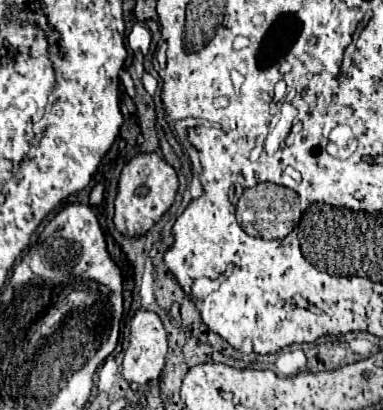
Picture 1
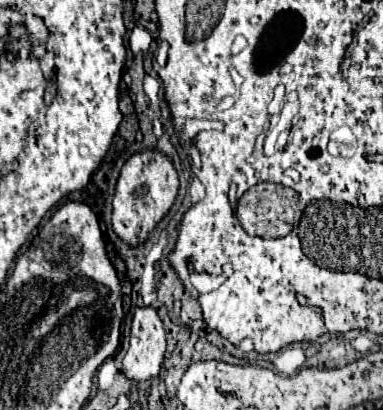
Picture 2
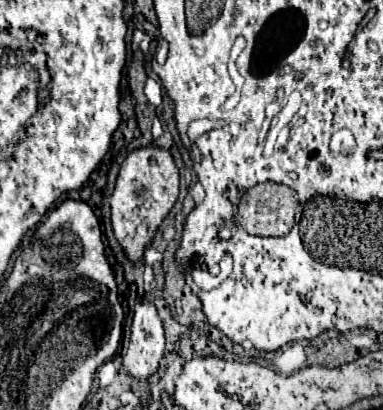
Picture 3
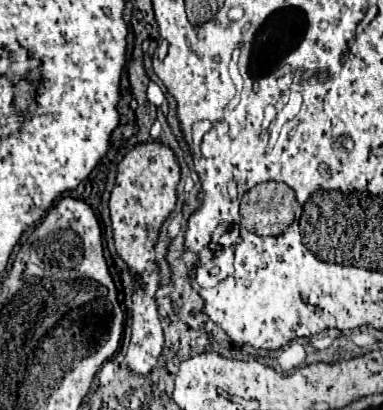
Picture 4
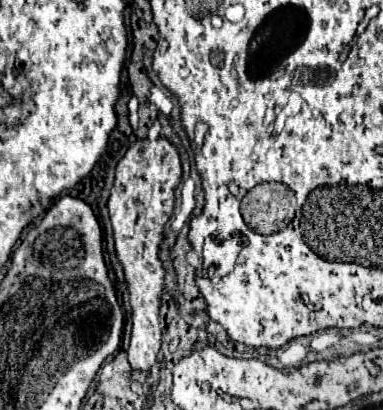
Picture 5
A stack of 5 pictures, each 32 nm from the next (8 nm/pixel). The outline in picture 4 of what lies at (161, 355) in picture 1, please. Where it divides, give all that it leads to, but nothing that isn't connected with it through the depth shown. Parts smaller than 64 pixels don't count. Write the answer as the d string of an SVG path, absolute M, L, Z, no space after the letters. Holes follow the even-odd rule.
M150 140L144 144L136 144L118 164L116 184L110 194L110 218L114 228L114 240L120 258L128 266L128 274L134 280L136 292L132 294L132 331L130 346L126 352L128 368L136 374L148 374L156 358L162 352L164 336L158 318L156 292L160 288L160 272L158 264L152 260L156 252L158 232L164 220L170 216L176 204L176 186L180 182L180 166L176 154L170 146Z

